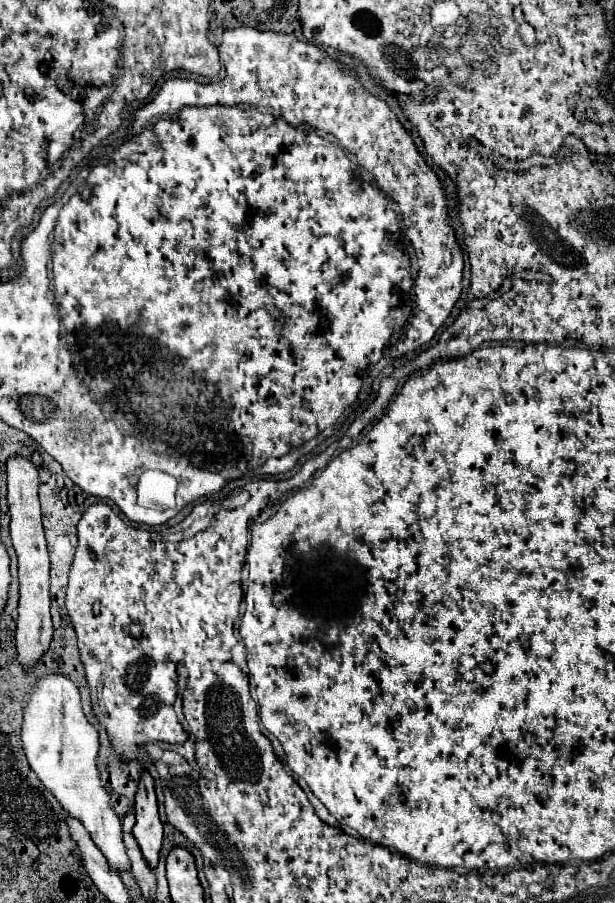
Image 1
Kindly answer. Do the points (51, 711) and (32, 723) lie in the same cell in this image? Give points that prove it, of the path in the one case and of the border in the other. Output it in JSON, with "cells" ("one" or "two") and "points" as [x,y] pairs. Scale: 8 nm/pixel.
{"cells":"one","points":[[42,721]]}

